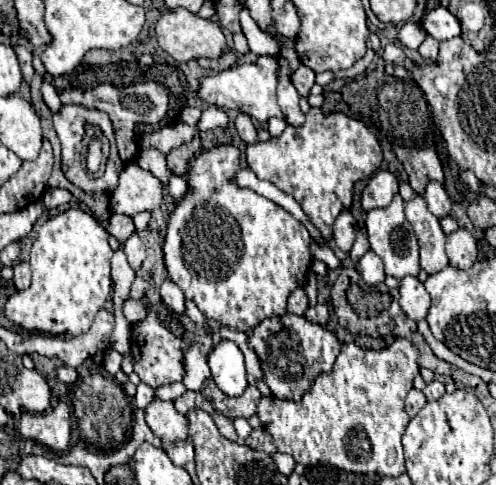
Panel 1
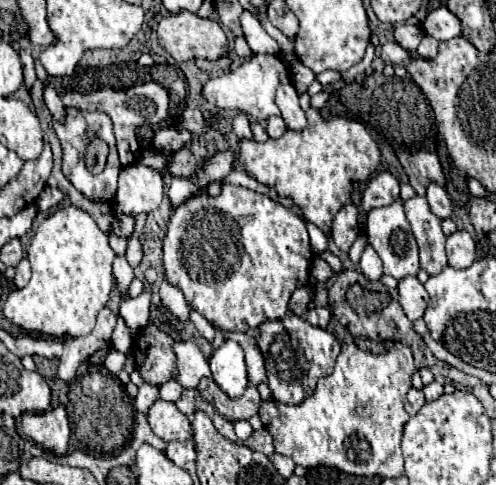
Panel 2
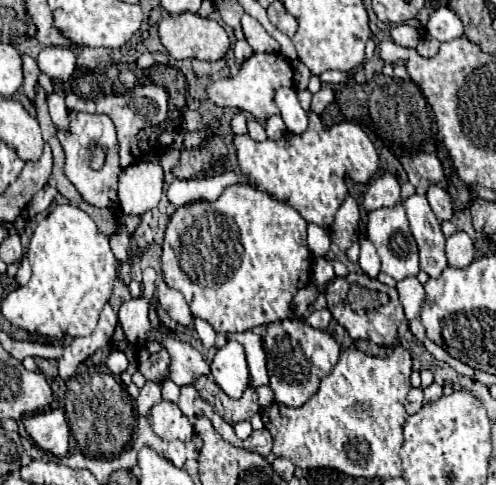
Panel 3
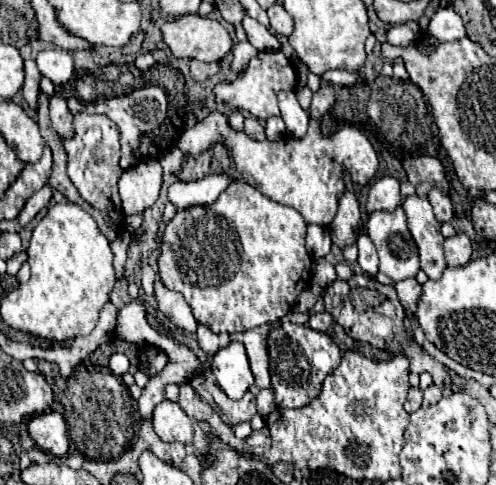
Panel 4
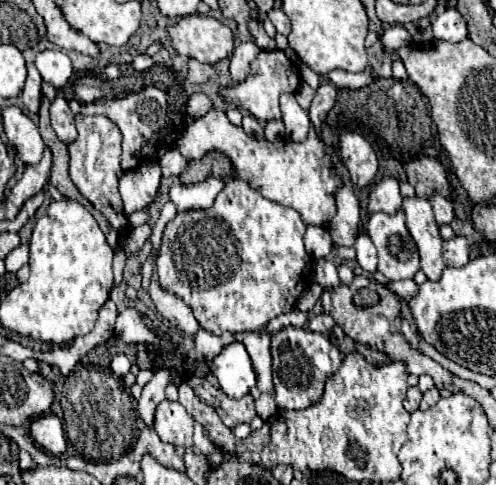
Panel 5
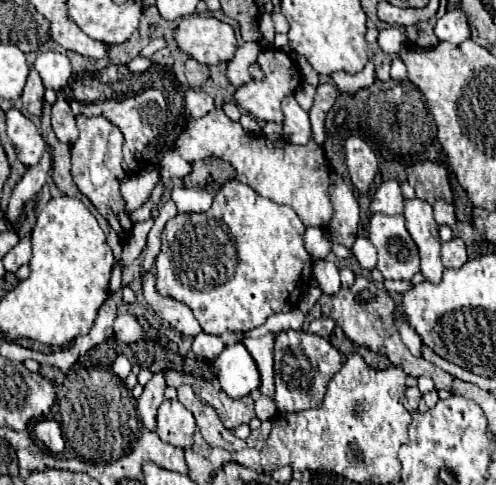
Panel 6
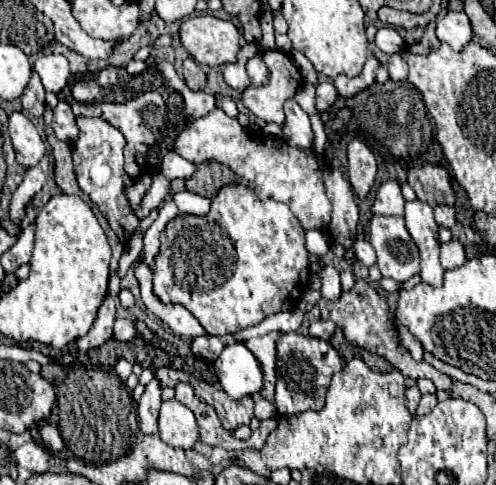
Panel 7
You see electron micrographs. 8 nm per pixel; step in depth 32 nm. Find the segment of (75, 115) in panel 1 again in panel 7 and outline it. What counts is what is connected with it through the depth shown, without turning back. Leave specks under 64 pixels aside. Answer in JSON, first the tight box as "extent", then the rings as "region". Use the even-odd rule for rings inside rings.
{"extent":[74,118,140,242],"region":[[[78,118],[80,136],[74,144],[74,172],[80,188],[92,198],[92,202],[102,210],[110,228],[116,232],[120,242],[128,242],[132,234],[138,230],[140,218],[134,208],[128,204],[126,188],[132,186],[132,178],[124,172],[124,136],[118,128],[110,126],[100,118]]]}

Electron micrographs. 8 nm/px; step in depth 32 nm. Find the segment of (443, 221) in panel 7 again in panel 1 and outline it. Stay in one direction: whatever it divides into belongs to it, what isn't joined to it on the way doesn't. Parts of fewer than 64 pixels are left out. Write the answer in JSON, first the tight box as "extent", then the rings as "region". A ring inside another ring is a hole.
{"extent":[424,182,452,218],"region":[[[430,182],[428,188],[426,188],[426,194],[424,194],[426,202],[428,202],[428,208],[430,212],[436,216],[436,218],[446,218],[452,210],[452,200],[450,196],[446,194],[444,186],[438,184],[438,182]]]}

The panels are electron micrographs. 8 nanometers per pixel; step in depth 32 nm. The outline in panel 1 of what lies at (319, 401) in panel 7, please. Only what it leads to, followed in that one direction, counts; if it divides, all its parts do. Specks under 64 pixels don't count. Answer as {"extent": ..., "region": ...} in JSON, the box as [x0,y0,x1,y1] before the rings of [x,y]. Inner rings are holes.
{"extent":[250,314,340,400],"region":[[[288,314],[286,324],[282,318],[268,318],[260,322],[250,336],[250,346],[262,360],[264,380],[272,390],[274,398],[280,400],[300,400],[304,392],[308,392],[314,384],[314,378],[326,372],[332,372],[334,360],[340,352],[338,338],[322,328],[320,324],[312,324],[302,316]]]}

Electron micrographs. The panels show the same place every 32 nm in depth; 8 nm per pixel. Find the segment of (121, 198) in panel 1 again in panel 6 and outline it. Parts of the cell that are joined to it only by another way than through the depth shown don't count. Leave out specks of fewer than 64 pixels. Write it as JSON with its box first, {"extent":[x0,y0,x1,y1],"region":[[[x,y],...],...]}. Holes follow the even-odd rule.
{"extent":[122,166,158,212],"region":[[[148,166],[128,176],[128,180],[122,182],[122,196],[126,200],[128,212],[134,212],[148,200],[156,180],[158,180],[158,170],[154,166]]]}

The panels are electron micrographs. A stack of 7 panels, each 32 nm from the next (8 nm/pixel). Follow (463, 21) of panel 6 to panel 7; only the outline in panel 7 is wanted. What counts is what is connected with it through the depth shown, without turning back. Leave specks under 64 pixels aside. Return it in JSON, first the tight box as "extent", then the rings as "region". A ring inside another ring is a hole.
{"extent":[436,12,472,52],"region":[[[448,12],[436,26],[440,42],[446,42],[454,52],[462,52],[472,40],[472,26],[464,12]]]}

